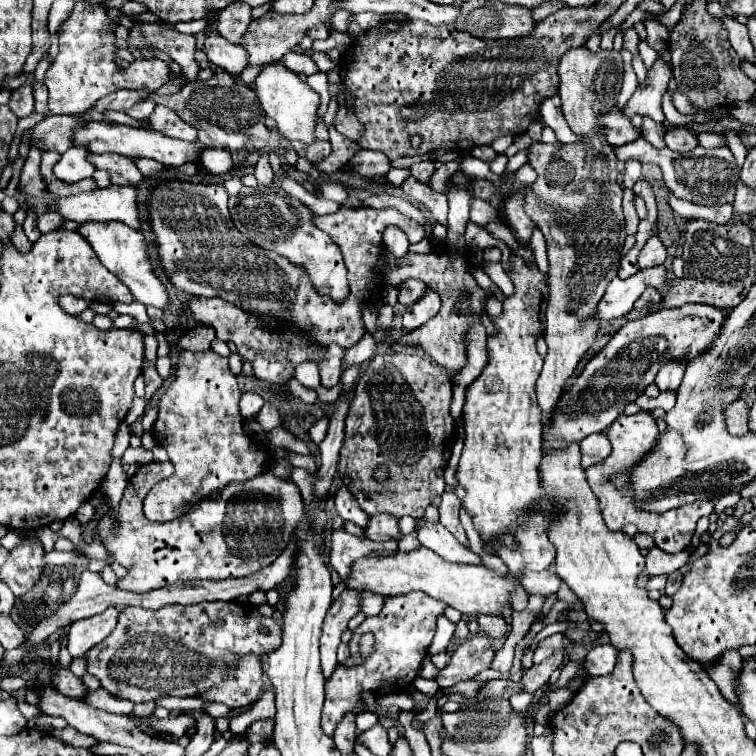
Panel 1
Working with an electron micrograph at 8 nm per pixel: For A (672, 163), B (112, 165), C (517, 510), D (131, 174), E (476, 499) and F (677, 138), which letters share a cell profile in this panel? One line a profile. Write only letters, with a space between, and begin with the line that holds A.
A
B D
C E
F

